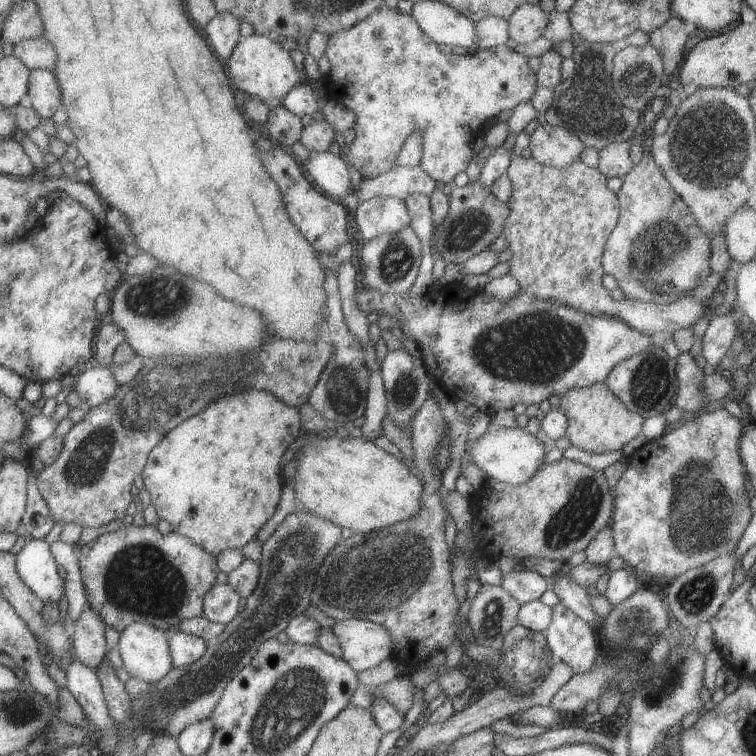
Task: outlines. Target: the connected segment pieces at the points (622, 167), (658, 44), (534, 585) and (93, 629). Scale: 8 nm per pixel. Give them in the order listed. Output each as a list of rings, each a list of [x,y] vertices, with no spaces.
[[[631,141],[610,144],[599,152],[599,170],[608,178],[626,177],[634,169],[632,161]]]
[[[672,16],[663,26],[649,34],[650,43],[658,50],[663,59],[666,78],[678,71],[684,58],[684,48],[689,34],[684,30],[684,22]]]
[[[511,570],[503,574],[504,582],[502,587],[506,590],[521,606],[531,601],[539,600],[544,592],[548,591],[549,582],[537,572],[516,572]]]
[[[90,604],[86,606],[81,618],[75,622],[73,652],[78,660],[90,669],[96,669],[108,653],[104,626],[105,623]]]

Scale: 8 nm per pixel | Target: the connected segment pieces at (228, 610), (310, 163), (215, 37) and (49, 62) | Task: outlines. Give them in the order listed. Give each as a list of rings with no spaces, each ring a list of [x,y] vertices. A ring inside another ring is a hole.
[[[214,584],[204,598],[204,617],[211,622],[228,625],[241,612],[240,598],[228,584]]]
[[[330,151],[310,155],[309,160],[302,162],[310,182],[328,197],[349,202],[354,187],[351,186],[348,164]]]
[[[218,13],[217,16],[202,28],[206,42],[210,48],[214,48],[216,56],[223,62],[227,62],[238,47],[240,36],[240,22],[232,14]]]
[[[45,37],[24,40],[14,45],[13,56],[18,58],[31,72],[37,69],[55,70],[58,54]]]

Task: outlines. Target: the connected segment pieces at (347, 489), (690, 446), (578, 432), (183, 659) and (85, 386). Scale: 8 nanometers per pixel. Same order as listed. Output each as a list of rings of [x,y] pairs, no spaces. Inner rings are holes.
[[[317,434],[310,439],[306,445],[302,447],[299,451],[296,452],[298,455],[297,462],[297,473],[293,479],[288,480],[295,488],[295,494],[298,499],[298,504],[302,504],[311,514],[317,515],[318,517],[324,518],[333,524],[339,525],[342,529],[348,528],[354,534],[356,533],[372,533],[378,531],[382,528],[387,528],[388,526],[397,524],[398,522],[403,522],[404,520],[410,519],[412,516],[415,516],[421,510],[421,497],[424,491],[424,483],[414,476],[414,473],[411,473],[406,466],[404,460],[398,460],[396,456],[388,454],[381,447],[379,448],[374,444],[373,441],[368,441],[364,438],[355,438],[350,436],[349,438],[341,438],[336,435],[331,438],[320,438]]]
[[[726,409],[716,410],[712,413],[702,413],[701,415],[694,415],[693,418],[687,419],[686,422],[682,422],[678,428],[670,430],[668,434],[665,433],[655,440],[646,442],[644,446],[638,448],[628,457],[628,469],[612,490],[615,500],[611,519],[615,550],[617,555],[622,557],[626,564],[636,571],[647,575],[647,579],[650,581],[666,583],[669,580],[674,580],[678,576],[684,575],[688,570],[711,562],[718,556],[722,557],[735,552],[740,538],[744,535],[753,518],[750,507],[751,499],[747,494],[748,475],[739,452],[739,441],[743,436],[744,429],[743,422],[738,420],[738,418],[734,418]]]
[[[596,382],[591,386],[577,387],[566,392],[561,396],[559,410],[562,410],[568,420],[565,437],[576,448],[594,454],[621,450],[642,433],[645,422],[642,416],[630,413],[605,382]]]
[[[179,626],[169,630],[167,634],[173,667],[193,664],[206,653],[208,644],[198,636],[181,632]]]
[[[101,365],[82,369],[77,381],[75,390],[84,402],[86,409],[98,407],[104,401],[115,396],[120,386],[116,383],[110,368]]]

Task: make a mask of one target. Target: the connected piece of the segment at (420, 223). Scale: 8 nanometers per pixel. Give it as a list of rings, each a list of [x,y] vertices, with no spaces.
[[[414,194],[408,196],[404,202],[410,214],[410,227],[416,232],[418,239],[422,240],[422,246],[428,250],[435,230],[431,212],[431,198]]]

